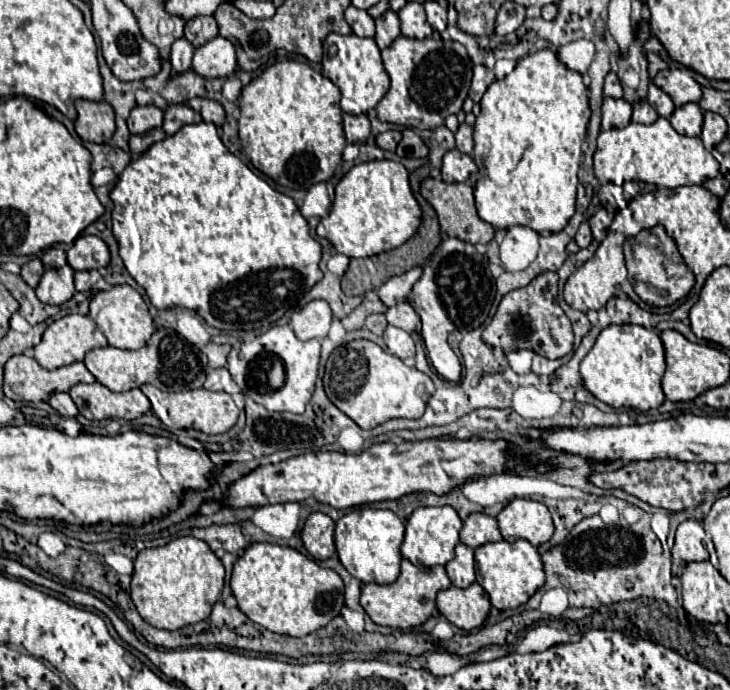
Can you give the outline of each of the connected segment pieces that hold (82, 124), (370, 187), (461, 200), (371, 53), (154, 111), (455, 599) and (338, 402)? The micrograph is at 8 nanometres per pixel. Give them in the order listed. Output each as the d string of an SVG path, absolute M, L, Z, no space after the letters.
M79 99L75 103L77 109L77 121L75 131L83 141L91 143L109 143L115 133L115 113L113 107L105 101L91 103Z
M367 161L359 163L335 187L335 201L327 217L317 225L317 235L333 243L333 247L347 257L373 257L383 251L403 245L421 225L421 207L409 187L409 171L397 161Z
M425 179L421 183L421 195L431 203L431 207L437 211L441 231L447 233L449 237L463 239L467 243L489 243L495 237L493 225L485 223L479 219L477 209L475 209L475 199L473 199L473 189L467 183L445 183L439 179Z
M331 33L323 43L323 75L341 89L341 109L351 115L365 115L389 89L389 75L383 69L379 47L373 39L361 39L355 33Z
M145 105L145 107L135 107L127 119L127 125L129 125L129 131L133 135L137 133L145 133L149 129L155 129L155 127L161 127L163 123L163 111L155 105Z
M473 583L467 589L449 587L437 595L439 613L465 631L481 627L489 615L489 607L489 595L479 583Z
M363 339L345 343L331 353L325 365L323 385L331 403L351 417L361 429L373 429L395 417L419 419L427 407L427 399L435 391L433 381L425 373L415 367L407 367L401 359L389 355L377 343Z

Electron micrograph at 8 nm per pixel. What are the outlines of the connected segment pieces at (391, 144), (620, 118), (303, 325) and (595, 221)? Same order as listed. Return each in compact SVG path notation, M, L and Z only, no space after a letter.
M385 131L381 135L377 135L377 145L385 151L395 151L397 143L401 141L401 133L399 131Z
M605 97L601 111L603 111L603 121L601 121L603 129L625 127L627 123L631 123L631 105L625 103L623 99Z
M317 299L295 311L289 325L301 341L309 341L327 337L331 321L333 321L331 307L327 307L323 299Z
M599 209L591 219L589 219L589 227L591 227L591 233L593 233L593 239L595 241L603 241L605 239L605 233L611 225L613 217L605 211L605 209Z

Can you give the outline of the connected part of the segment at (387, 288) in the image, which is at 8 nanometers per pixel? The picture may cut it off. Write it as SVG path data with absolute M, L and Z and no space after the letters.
M413 267L409 271L405 271L403 275L397 275L397 277L391 277L387 283L383 283L379 289L377 289L377 295L379 299L387 305L387 307L393 307L401 301L407 299L411 287L415 285L415 281L421 277L423 273L423 267Z

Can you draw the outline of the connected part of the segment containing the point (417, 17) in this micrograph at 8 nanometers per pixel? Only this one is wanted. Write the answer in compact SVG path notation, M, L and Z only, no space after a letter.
M407 3L399 11L399 21L401 21L401 33L409 39L425 39L431 37L433 29L425 19L425 11L421 3Z

